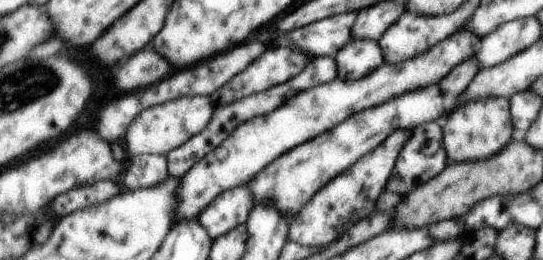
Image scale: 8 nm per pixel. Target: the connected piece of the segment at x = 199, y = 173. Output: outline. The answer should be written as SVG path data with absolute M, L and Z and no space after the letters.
M459 29L453 36L439 42L417 58L395 65L383 63L373 73L358 80L335 79L329 83L316 85L311 89L296 93L271 113L244 121L219 144L219 147L206 153L181 178L174 209L175 223L197 219L198 215L219 194L245 185L258 171L265 169L279 155L333 129L350 115L381 106L406 92L437 85L455 66L475 55L475 47L479 41L481 42L480 37L471 30Z

